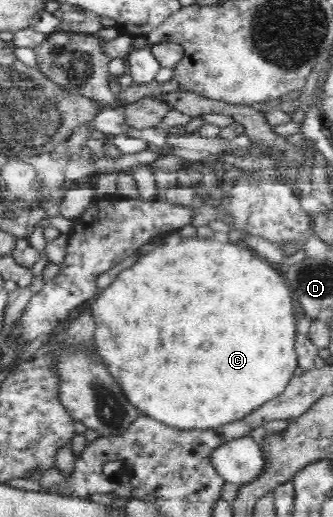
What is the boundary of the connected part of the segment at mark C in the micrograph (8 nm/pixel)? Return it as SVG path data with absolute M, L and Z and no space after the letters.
M175 233L167 236L152 251L141 255L131 267L123 269L109 287L101 288L97 299L90 308L90 313L97 327L93 344L97 345L97 351L99 351L101 359L105 361L109 373L117 379L117 383L125 391L125 397L144 415L179 430L216 428L236 422L247 414L253 413L265 403L276 398L295 377L295 369L299 365L296 352L295 307L293 307L295 301L295 296L290 286L285 284L282 273L272 263L257 256L252 249L241 242L237 244L219 243L219 241L211 238L183 238Z

